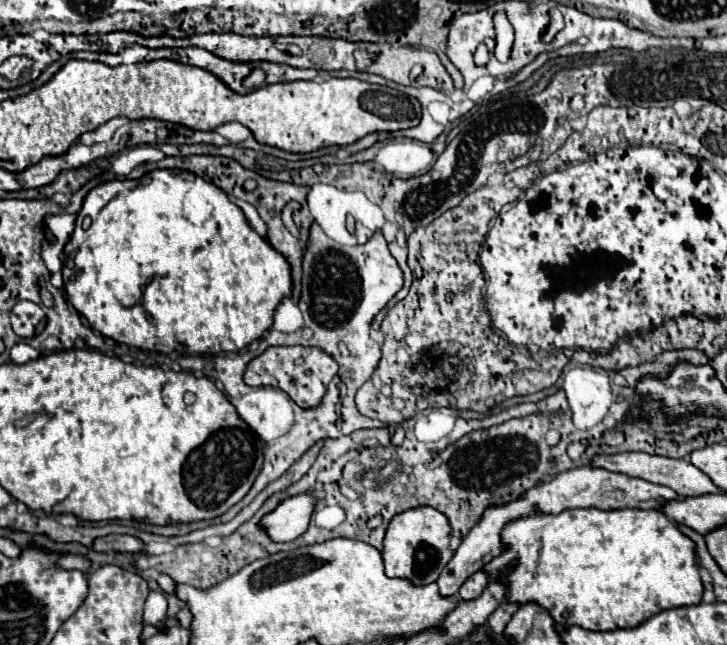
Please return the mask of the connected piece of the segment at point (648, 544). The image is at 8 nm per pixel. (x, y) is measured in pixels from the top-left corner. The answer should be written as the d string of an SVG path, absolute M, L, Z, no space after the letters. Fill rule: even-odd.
M589 507L565 509L559 515L537 513L507 523L503 541L509 549L485 571L491 579L501 577L509 585L507 599L535 601L565 627L627 629L657 615L661 611L657 599L665 599L667 609L701 603L703 583L695 543L657 509L601 511ZM513 559L517 559L515 567L511 567Z

